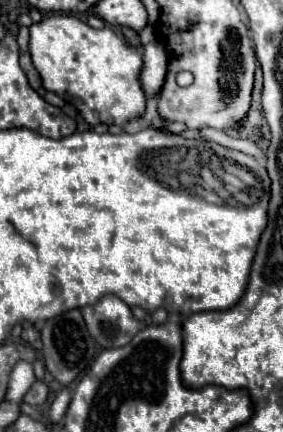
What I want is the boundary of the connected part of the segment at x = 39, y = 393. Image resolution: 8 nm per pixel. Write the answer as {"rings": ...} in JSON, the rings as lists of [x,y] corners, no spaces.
{"rings":[[[35,381],[33,387],[29,389],[29,393],[25,395],[25,403],[33,405],[33,407],[41,407],[47,401],[47,395],[49,395],[47,385],[43,381]]]}

